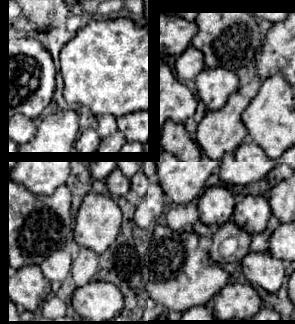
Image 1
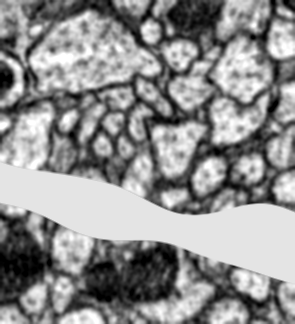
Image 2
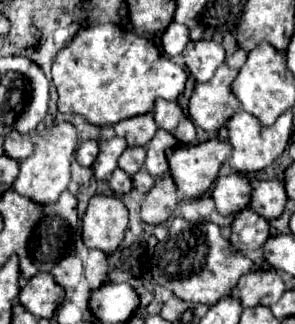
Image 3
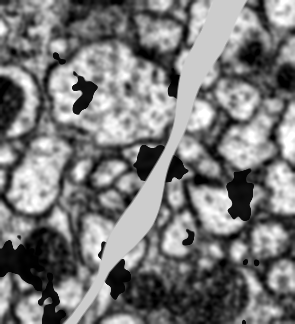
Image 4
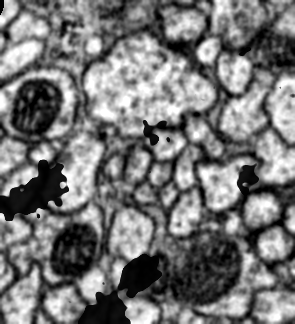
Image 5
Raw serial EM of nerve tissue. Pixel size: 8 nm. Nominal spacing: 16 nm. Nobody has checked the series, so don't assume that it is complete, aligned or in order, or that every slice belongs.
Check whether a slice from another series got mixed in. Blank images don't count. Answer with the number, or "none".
none

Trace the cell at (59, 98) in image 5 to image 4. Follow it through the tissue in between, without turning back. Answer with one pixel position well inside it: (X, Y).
(0, 103)

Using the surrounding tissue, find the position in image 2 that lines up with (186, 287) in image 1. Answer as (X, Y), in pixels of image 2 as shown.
(176, 303)

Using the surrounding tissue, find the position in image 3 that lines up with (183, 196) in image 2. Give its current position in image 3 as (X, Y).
(208, 208)

